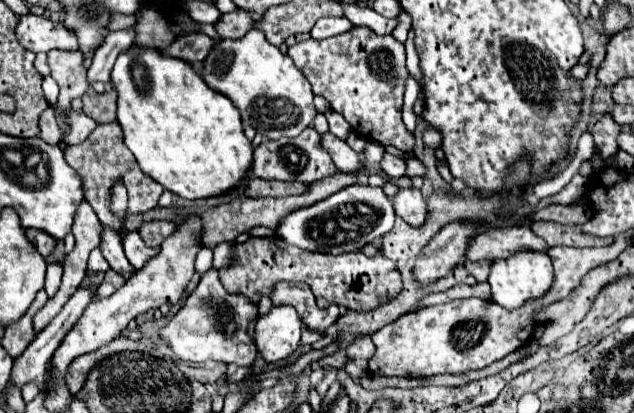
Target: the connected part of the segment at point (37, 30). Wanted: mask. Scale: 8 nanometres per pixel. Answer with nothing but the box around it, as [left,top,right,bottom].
[16,16,80,52]

